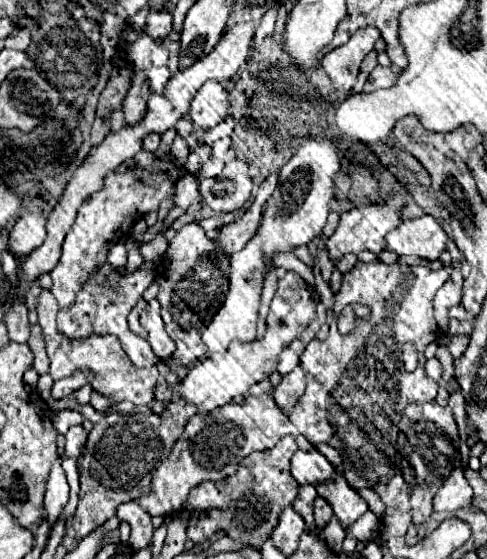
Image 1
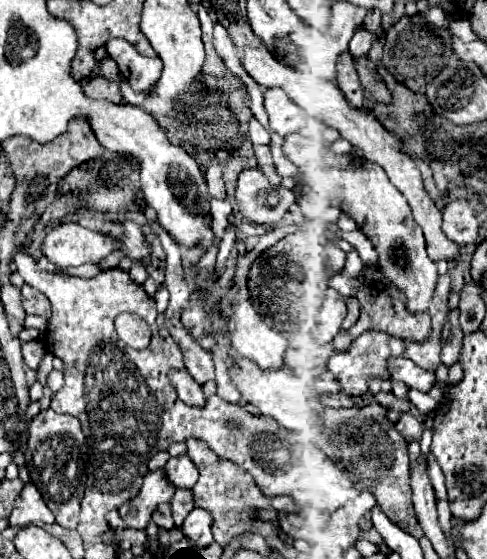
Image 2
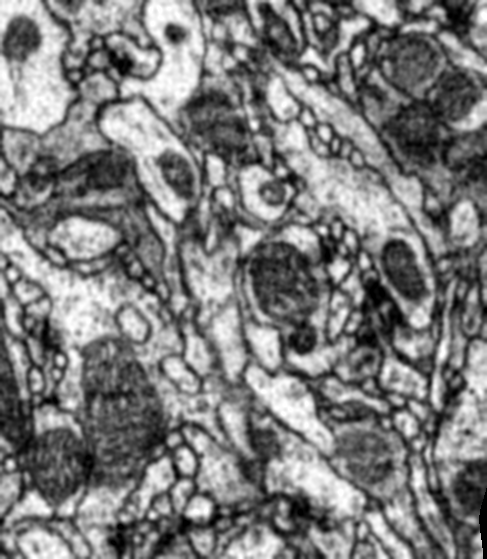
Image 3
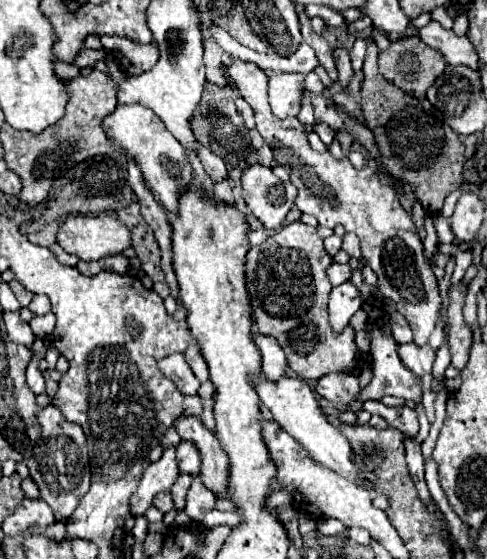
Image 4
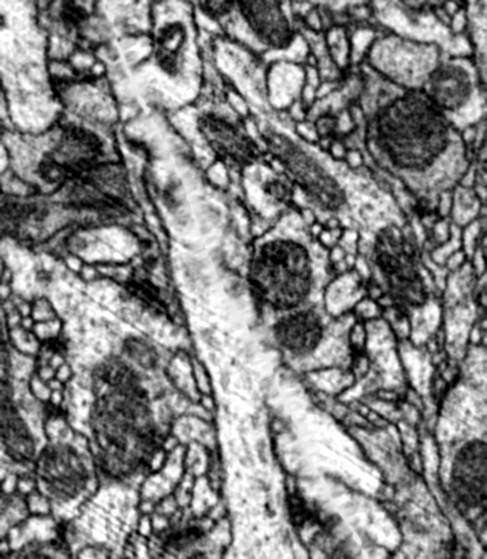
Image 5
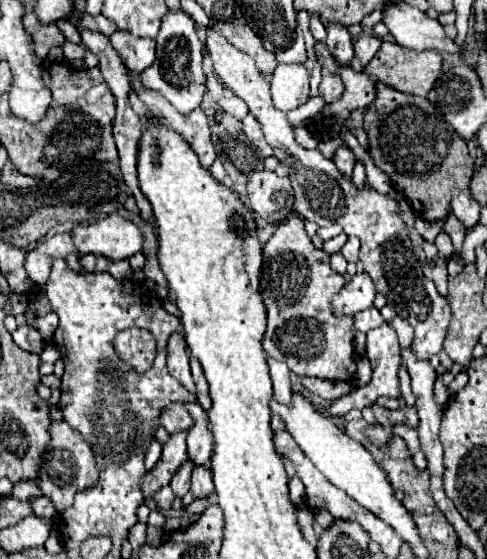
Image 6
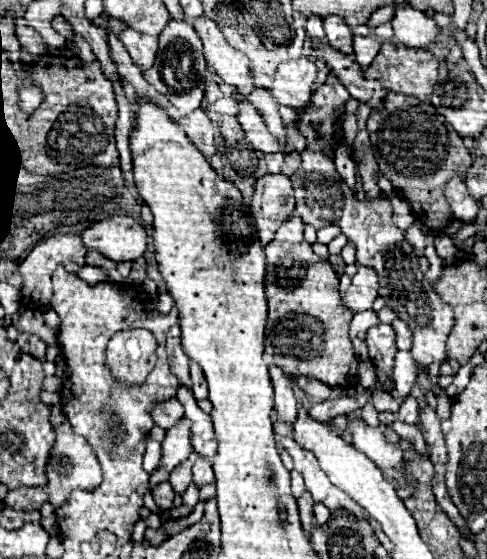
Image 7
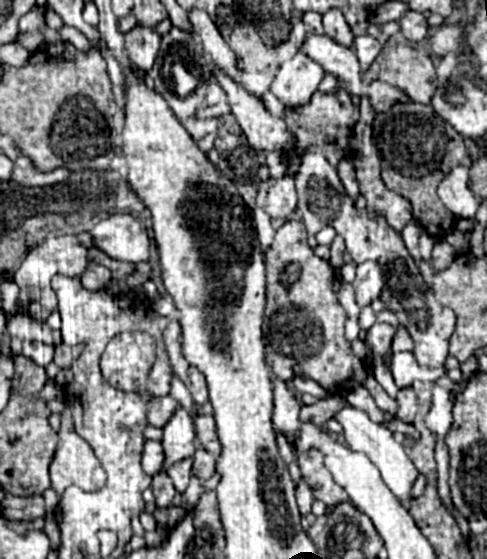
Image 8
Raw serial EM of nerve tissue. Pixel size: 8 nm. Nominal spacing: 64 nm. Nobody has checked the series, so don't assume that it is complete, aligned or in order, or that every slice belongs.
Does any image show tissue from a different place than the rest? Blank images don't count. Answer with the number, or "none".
none

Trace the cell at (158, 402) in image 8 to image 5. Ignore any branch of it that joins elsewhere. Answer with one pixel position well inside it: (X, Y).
(187, 427)

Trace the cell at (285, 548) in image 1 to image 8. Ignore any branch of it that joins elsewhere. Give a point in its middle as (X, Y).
(205, 465)

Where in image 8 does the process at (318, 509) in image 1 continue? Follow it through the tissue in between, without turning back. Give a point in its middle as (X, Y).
(164, 491)

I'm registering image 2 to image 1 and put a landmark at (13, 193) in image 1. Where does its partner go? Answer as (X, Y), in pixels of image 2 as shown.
(473, 185)

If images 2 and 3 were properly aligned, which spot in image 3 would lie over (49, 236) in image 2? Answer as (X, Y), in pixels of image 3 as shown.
(49, 228)

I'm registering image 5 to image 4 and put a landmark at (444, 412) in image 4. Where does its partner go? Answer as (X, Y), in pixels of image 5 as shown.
(441, 406)

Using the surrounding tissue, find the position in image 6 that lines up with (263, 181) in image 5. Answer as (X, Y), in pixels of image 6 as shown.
(266, 187)

